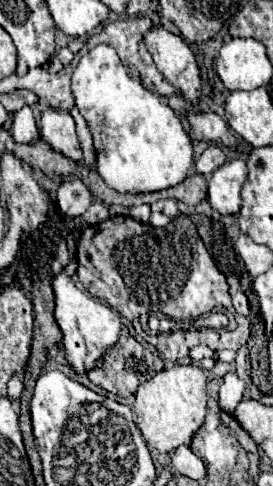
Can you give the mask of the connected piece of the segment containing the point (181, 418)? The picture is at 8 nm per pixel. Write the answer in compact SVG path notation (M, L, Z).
M176 364L158 372L152 380L138 386L134 414L146 444L158 452L168 454L178 446L190 446L206 414L206 374L194 364Z

